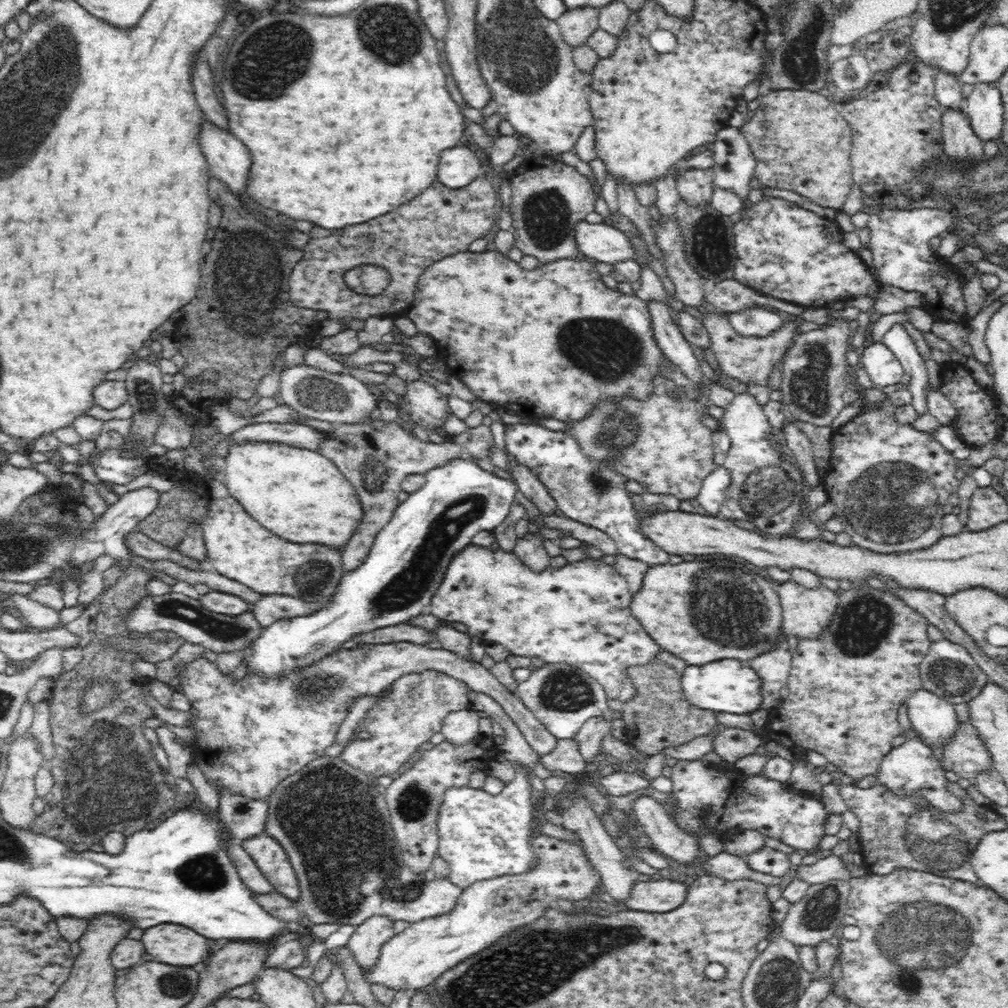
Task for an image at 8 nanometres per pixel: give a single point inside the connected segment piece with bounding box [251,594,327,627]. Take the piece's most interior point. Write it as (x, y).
(272, 607)

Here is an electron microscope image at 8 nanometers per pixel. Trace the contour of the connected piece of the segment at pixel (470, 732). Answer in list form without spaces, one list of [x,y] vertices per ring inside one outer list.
[[[472,709],[452,712],[444,718],[441,727],[442,736],[456,746],[466,744],[480,735],[480,720],[480,716]]]

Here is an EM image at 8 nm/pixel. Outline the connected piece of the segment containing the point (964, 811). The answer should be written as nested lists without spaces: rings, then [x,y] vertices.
[[[844,780],[839,790],[849,810],[859,819],[859,852],[863,856],[862,866],[868,873],[885,875],[895,868],[909,868],[983,886],[967,855],[988,831],[1006,830],[1006,821],[992,806],[978,805],[958,782],[948,784],[948,791],[963,804],[957,813],[932,810],[923,796],[916,795],[920,792],[895,796],[880,783],[872,789],[857,788]]]

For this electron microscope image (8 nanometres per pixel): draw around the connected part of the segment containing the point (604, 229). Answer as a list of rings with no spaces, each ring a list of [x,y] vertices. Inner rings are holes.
[[[581,221],[576,224],[575,238],[580,257],[594,262],[613,265],[632,260],[636,254],[628,236],[605,223],[589,224]]]

